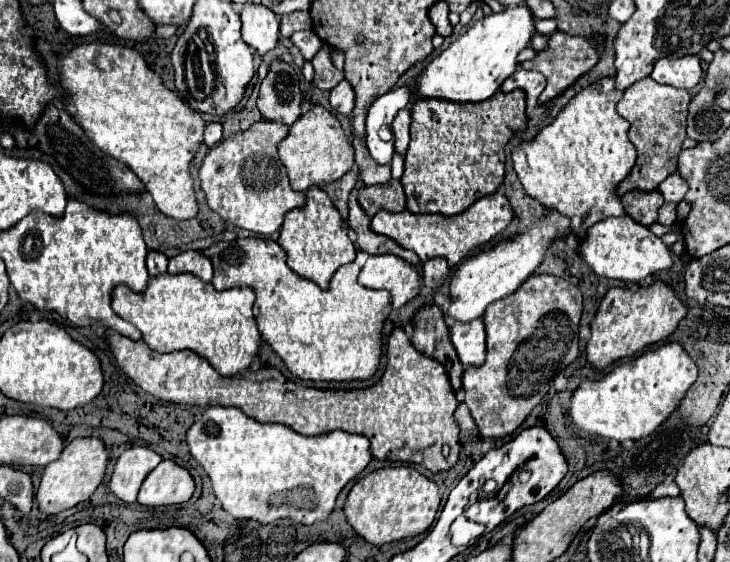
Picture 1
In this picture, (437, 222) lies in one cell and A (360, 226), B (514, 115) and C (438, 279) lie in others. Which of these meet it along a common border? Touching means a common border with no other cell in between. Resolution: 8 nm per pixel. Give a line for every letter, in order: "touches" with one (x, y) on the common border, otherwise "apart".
A: touches (394, 241)
B: touches (453, 214)
C: touches (438, 256)

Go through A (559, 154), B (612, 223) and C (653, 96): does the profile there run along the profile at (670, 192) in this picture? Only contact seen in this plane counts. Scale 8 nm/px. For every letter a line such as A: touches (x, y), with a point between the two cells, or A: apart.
A: apart
B: apart
C: touches (666, 178)

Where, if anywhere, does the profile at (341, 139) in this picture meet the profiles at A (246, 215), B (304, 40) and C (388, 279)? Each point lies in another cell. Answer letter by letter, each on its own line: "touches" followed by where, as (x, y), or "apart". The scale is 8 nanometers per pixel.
A: touches (284, 165)
B: apart
C: apart

